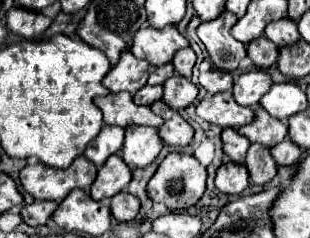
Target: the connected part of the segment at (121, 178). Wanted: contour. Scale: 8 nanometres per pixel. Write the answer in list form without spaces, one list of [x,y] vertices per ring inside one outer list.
[[[114,154],[110,156],[110,160],[106,160],[102,168],[98,168],[98,176],[90,188],[90,196],[94,200],[112,198],[118,192],[122,192],[130,184],[130,180],[132,180],[130,168],[118,154]]]

